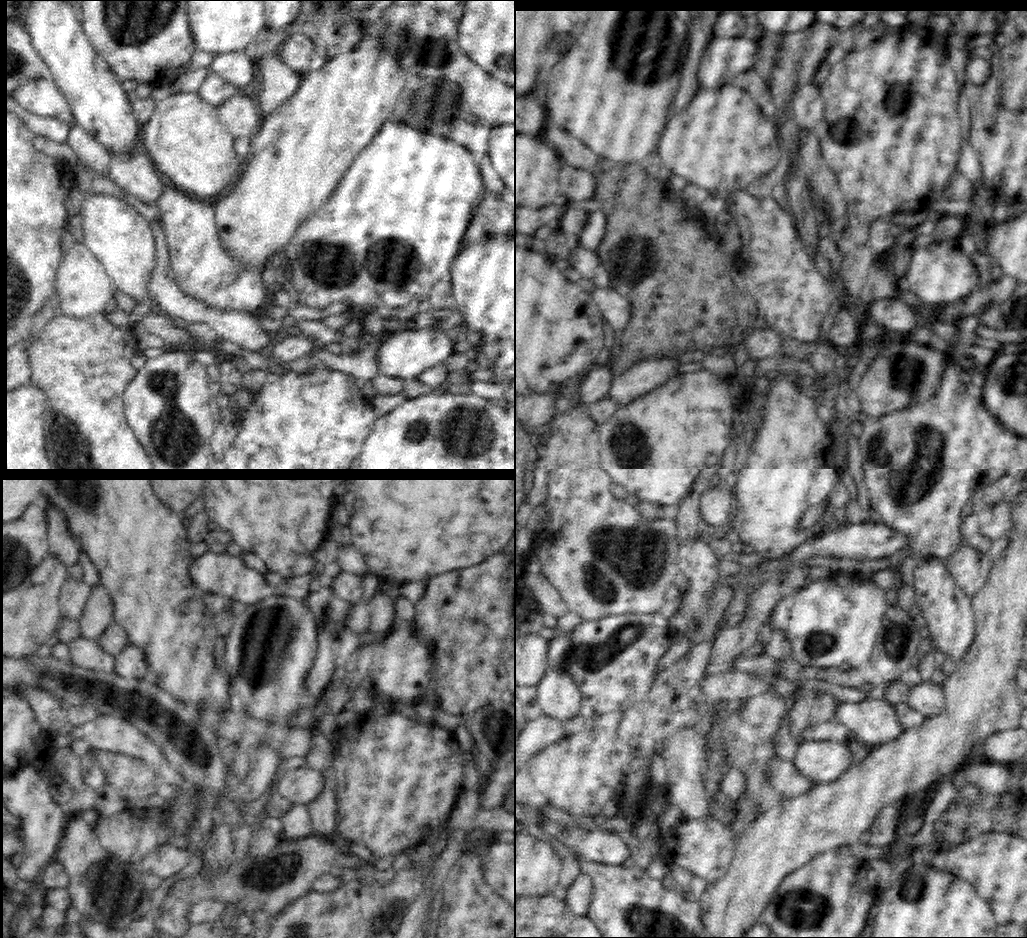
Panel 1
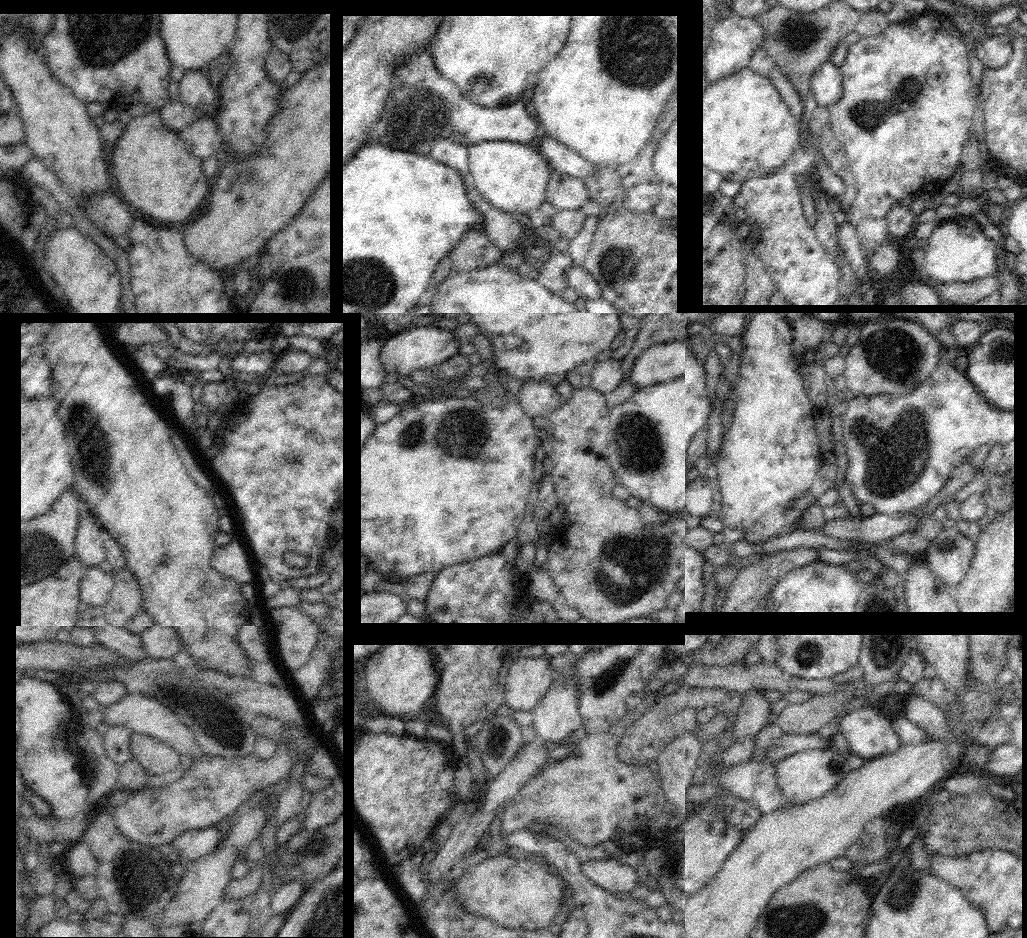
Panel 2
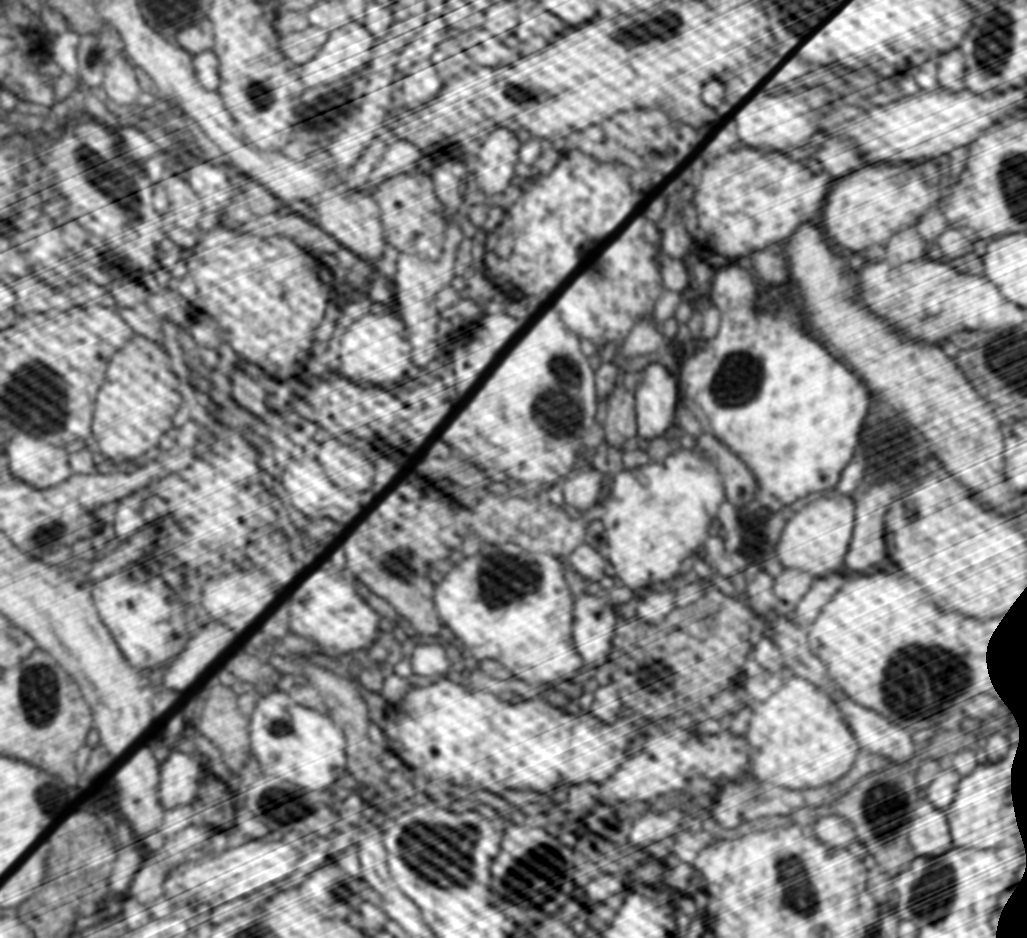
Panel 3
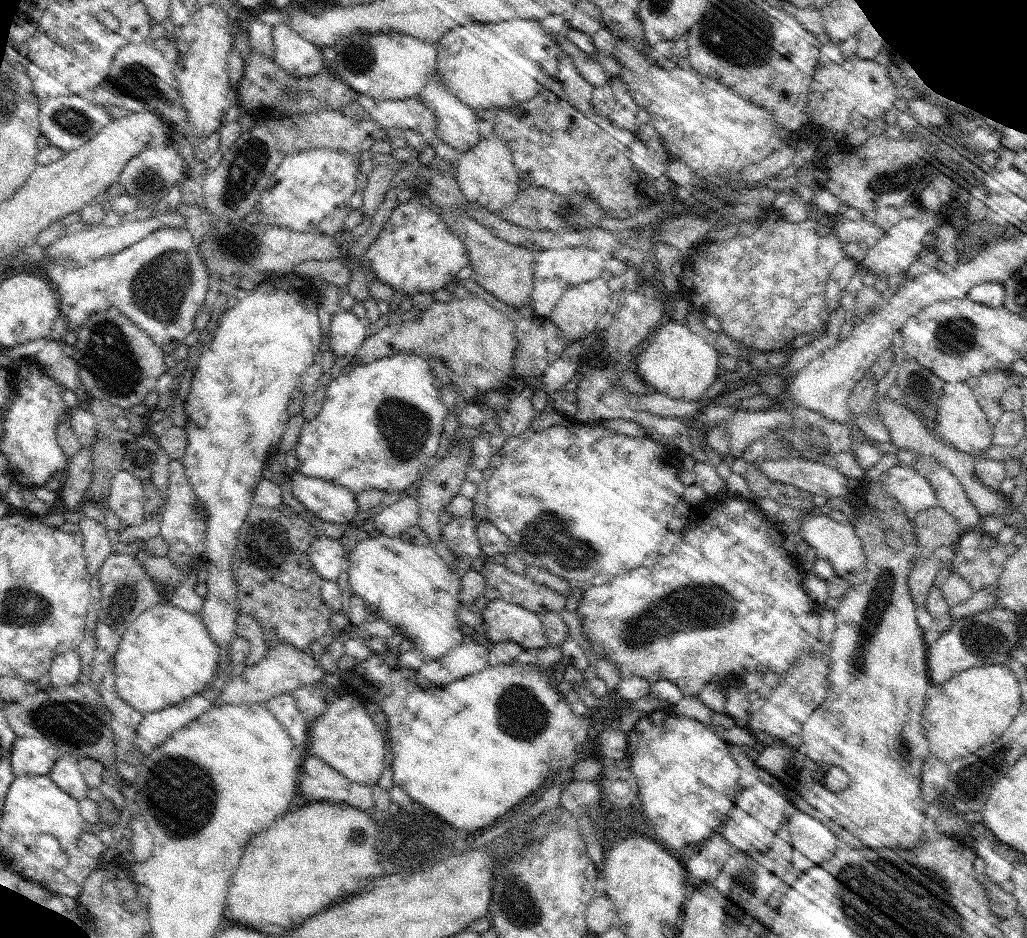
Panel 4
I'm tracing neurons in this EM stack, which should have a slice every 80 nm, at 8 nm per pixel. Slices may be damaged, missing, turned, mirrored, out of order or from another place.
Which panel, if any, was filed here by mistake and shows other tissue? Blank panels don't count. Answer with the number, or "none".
none

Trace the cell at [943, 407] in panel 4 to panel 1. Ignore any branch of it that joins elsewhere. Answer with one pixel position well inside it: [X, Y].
[115, 735]

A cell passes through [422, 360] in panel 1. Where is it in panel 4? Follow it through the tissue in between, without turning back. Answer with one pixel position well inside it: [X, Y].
[503, 620]

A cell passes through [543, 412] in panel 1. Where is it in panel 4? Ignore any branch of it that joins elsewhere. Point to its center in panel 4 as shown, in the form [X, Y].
[459, 532]

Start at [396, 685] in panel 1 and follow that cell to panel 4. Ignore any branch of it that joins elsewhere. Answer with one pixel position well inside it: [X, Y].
[679, 362]

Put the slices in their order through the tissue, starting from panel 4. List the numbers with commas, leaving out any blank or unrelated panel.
4, 3, 2, 1

